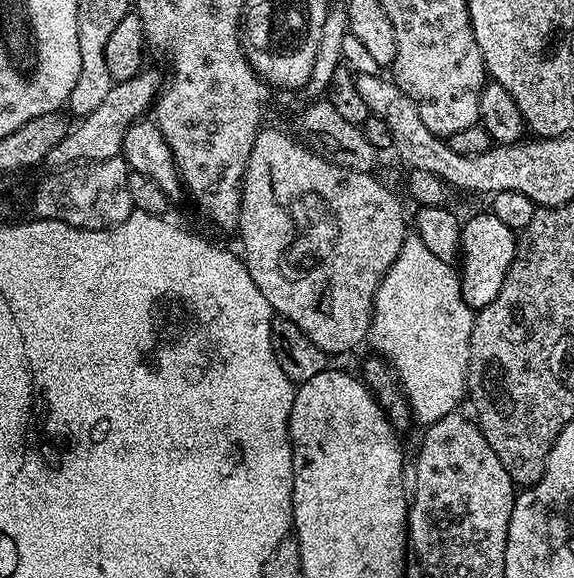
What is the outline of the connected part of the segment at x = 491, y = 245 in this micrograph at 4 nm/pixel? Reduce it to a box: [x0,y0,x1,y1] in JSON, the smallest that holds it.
[459,212,518,312]

